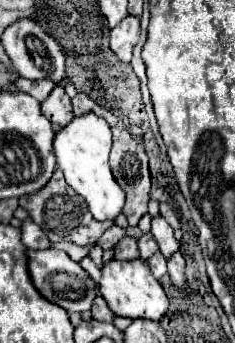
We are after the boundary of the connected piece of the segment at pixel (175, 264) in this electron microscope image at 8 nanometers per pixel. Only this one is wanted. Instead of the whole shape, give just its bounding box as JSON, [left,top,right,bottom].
[168,251,186,287]

